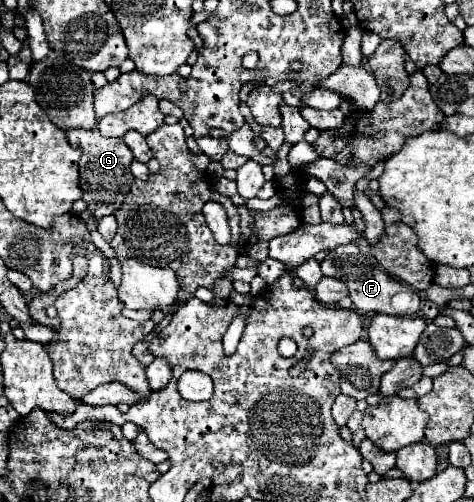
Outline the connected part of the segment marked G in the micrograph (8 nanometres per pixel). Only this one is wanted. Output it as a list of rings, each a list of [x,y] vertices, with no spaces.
[[[72,129],[66,133],[69,143],[74,147],[82,149],[82,159],[80,159],[80,189],[82,189],[82,199],[88,205],[88,211],[92,213],[90,219],[84,223],[88,225],[90,231],[96,231],[96,221],[108,213],[114,213],[120,209],[124,203],[124,197],[128,195],[134,175],[130,173],[130,163],[134,161],[132,151],[122,139],[108,139],[102,137],[98,129]]]

